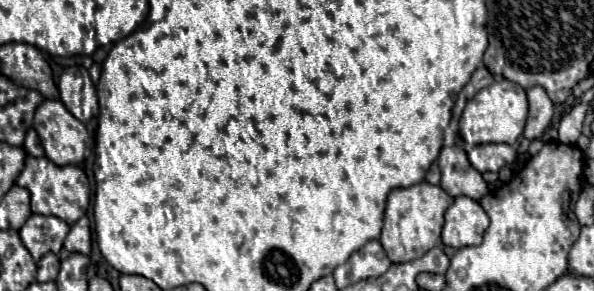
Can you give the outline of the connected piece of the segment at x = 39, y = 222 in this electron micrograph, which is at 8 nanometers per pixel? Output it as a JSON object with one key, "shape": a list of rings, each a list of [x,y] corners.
{"shape":[[[30,215],[22,225],[22,229],[18,231],[22,243],[36,261],[50,249],[52,253],[58,253],[62,249],[64,237],[68,235],[66,223],[62,219],[52,217],[52,229],[46,223],[48,219],[44,215]]]}

